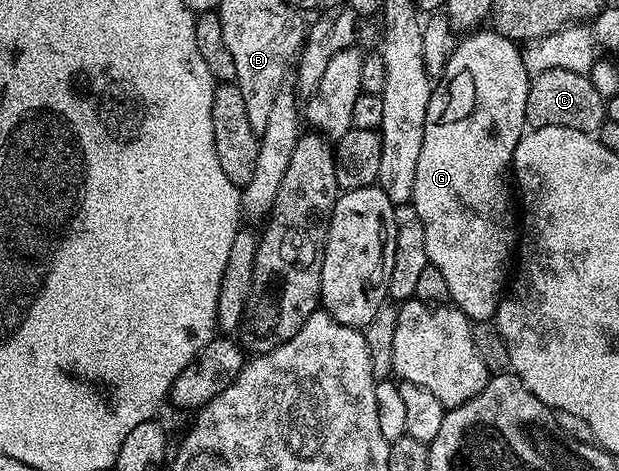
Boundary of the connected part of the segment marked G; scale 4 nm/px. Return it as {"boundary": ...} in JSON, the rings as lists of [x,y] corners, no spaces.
{"boundary":[[[479,29],[463,39],[466,40],[455,46],[442,78],[430,92],[412,202],[424,224],[424,249],[428,249],[429,263],[436,265],[444,276],[450,303],[474,323],[484,323],[497,316],[498,300],[512,271],[512,252],[516,247],[512,164],[516,145],[528,127],[526,106],[532,77],[522,60],[519,44],[508,37],[493,29]]]}

